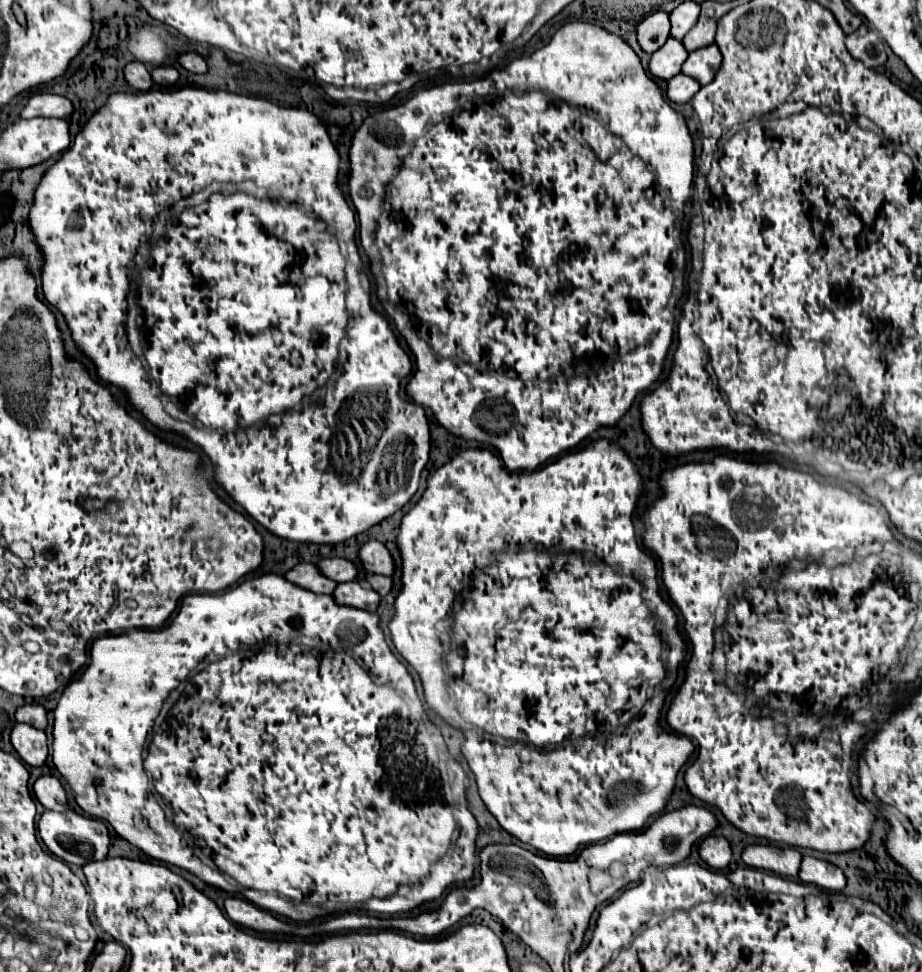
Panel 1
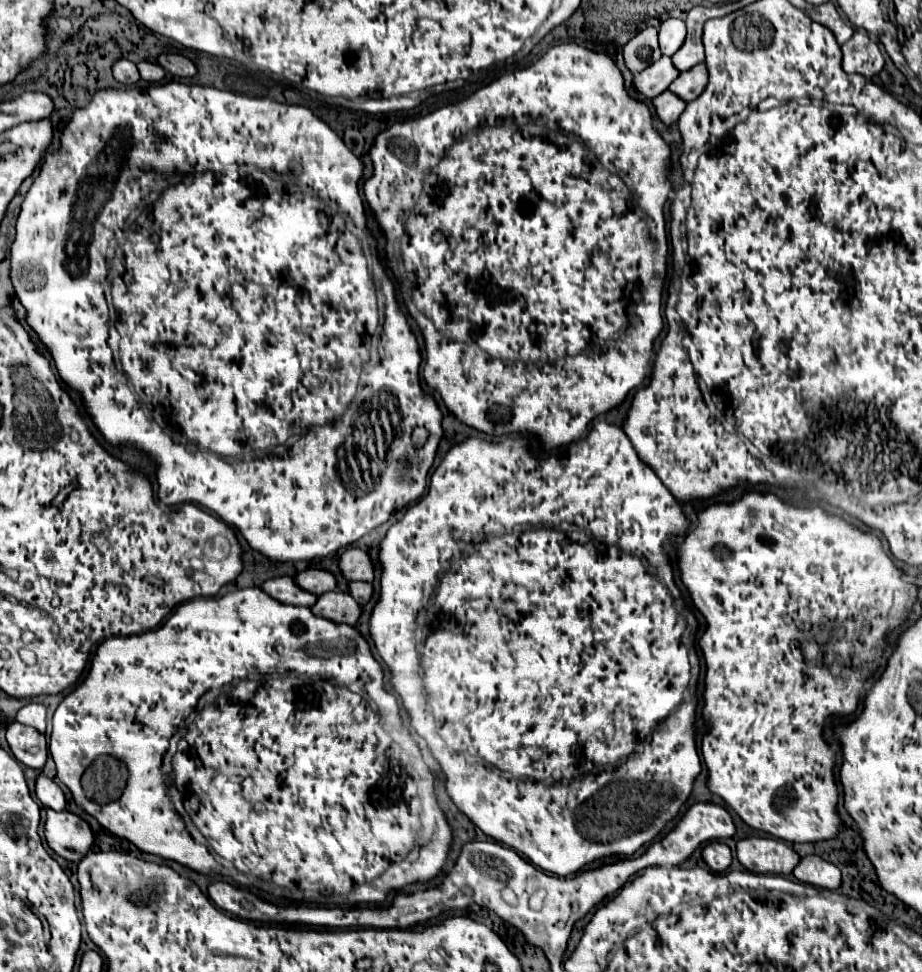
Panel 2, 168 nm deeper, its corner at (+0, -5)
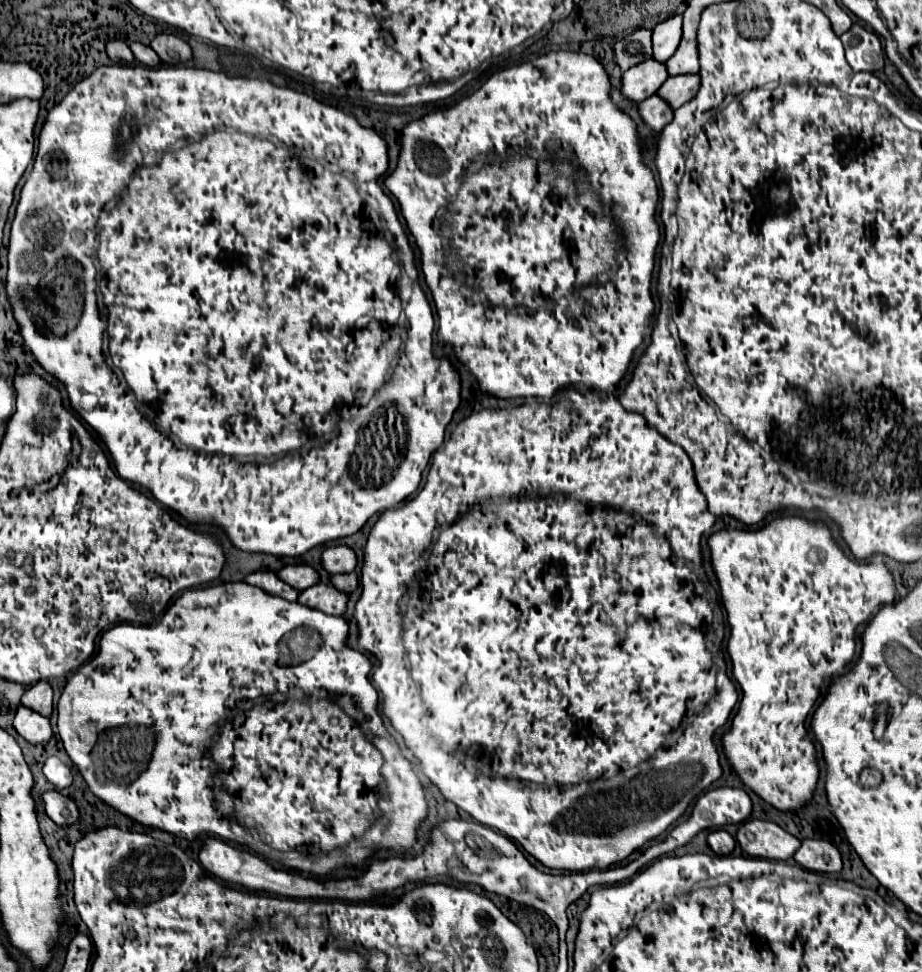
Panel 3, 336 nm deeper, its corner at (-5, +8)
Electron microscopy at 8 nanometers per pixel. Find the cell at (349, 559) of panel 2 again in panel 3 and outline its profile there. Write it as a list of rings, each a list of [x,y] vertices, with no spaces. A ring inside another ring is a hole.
[[[328,547],[322,557],[322,569],[328,573],[352,573],[356,567],[356,553],[350,547]]]

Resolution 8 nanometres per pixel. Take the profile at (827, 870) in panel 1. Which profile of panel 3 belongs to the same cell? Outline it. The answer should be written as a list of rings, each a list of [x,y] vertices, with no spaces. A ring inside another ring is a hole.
[[[804,839],[800,849],[794,853],[794,861],[814,873],[836,873],[842,869],[838,849],[822,839]]]

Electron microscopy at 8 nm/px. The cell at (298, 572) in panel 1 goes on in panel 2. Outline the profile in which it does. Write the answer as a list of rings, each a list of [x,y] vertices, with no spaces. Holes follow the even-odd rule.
[[[279,576],[279,578],[271,578],[261,586],[269,596],[273,596],[275,600],[283,602],[283,604],[293,604],[293,606],[313,606],[317,602],[317,596],[303,590],[295,578],[291,576]]]

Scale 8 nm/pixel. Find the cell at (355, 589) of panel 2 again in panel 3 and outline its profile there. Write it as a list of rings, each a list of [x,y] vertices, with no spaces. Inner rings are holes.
[[[346,573],[346,575],[330,575],[330,583],[344,591],[344,593],[352,593],[354,589],[358,589],[358,577],[356,573]]]

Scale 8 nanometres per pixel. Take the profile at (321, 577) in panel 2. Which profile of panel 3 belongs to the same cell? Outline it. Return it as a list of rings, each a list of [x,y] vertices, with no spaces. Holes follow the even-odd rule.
[[[288,565],[276,573],[284,583],[302,591],[318,583],[318,573],[308,565]]]

